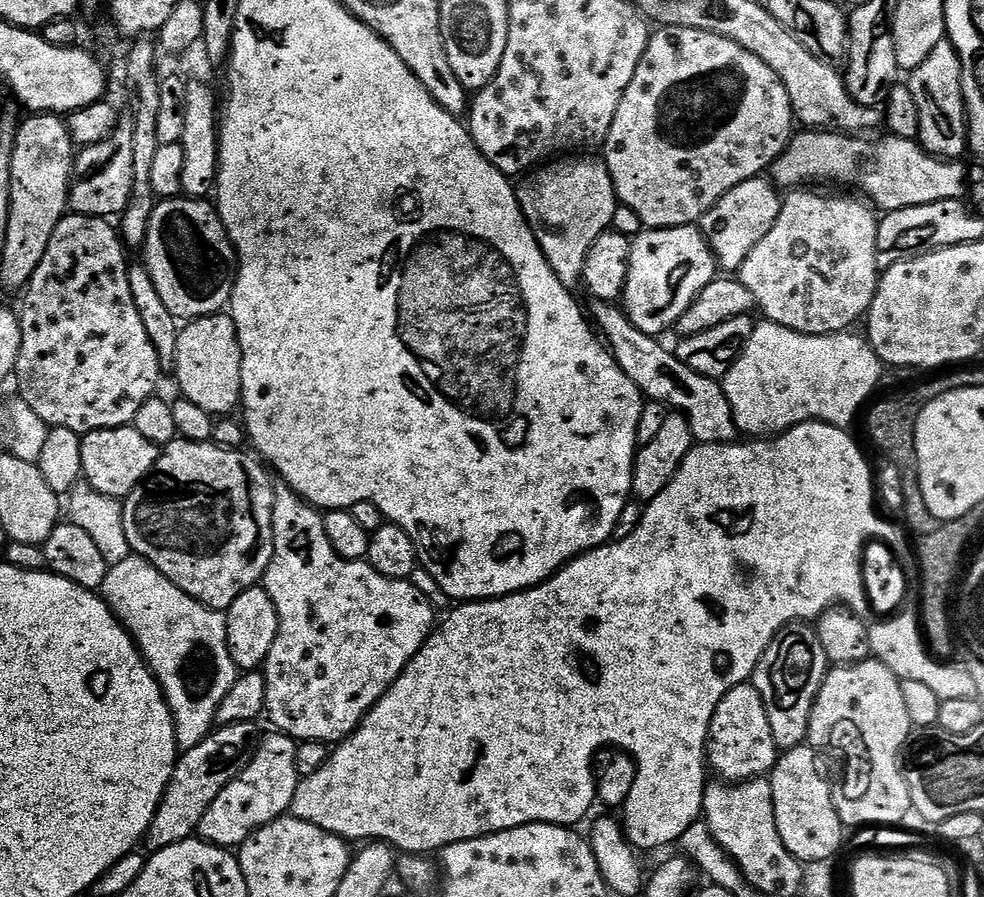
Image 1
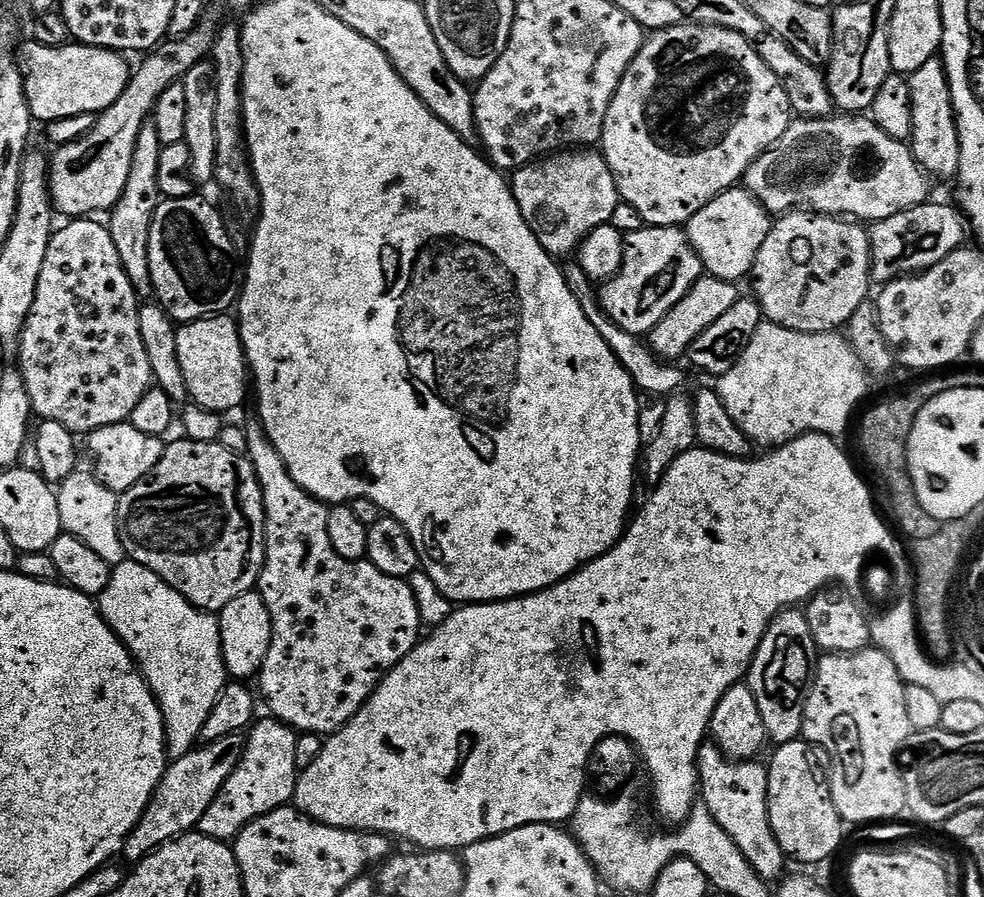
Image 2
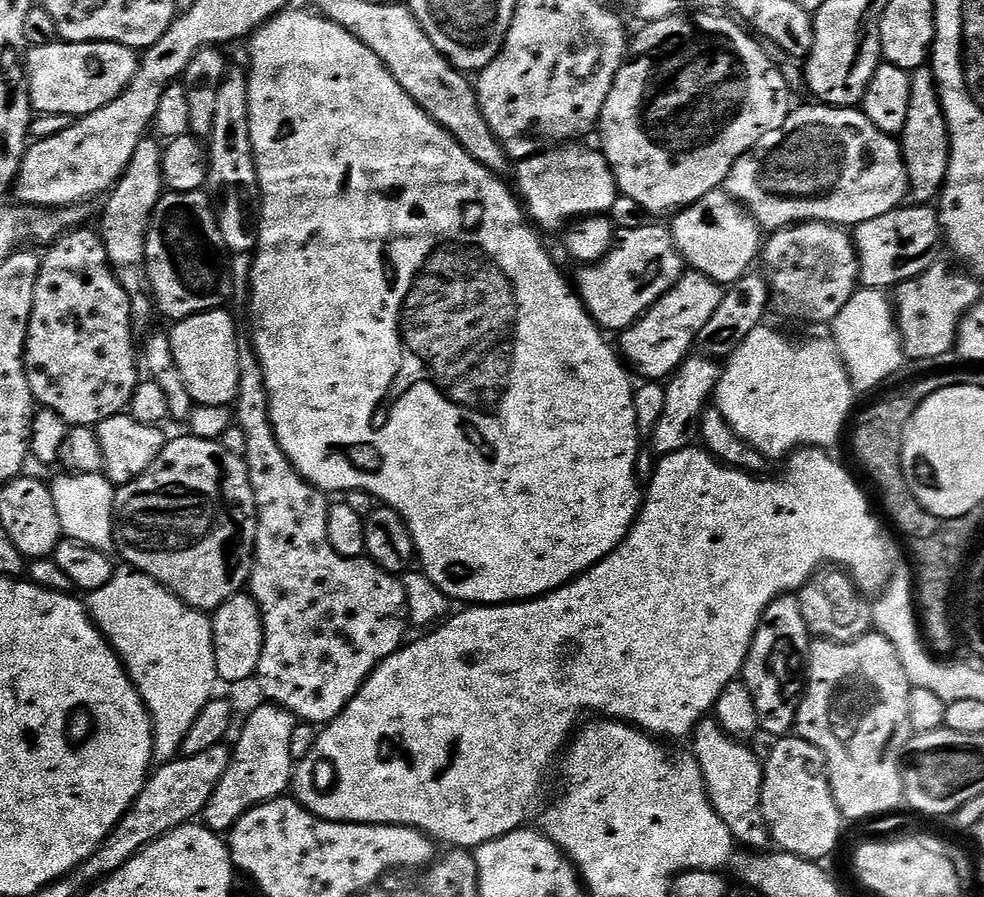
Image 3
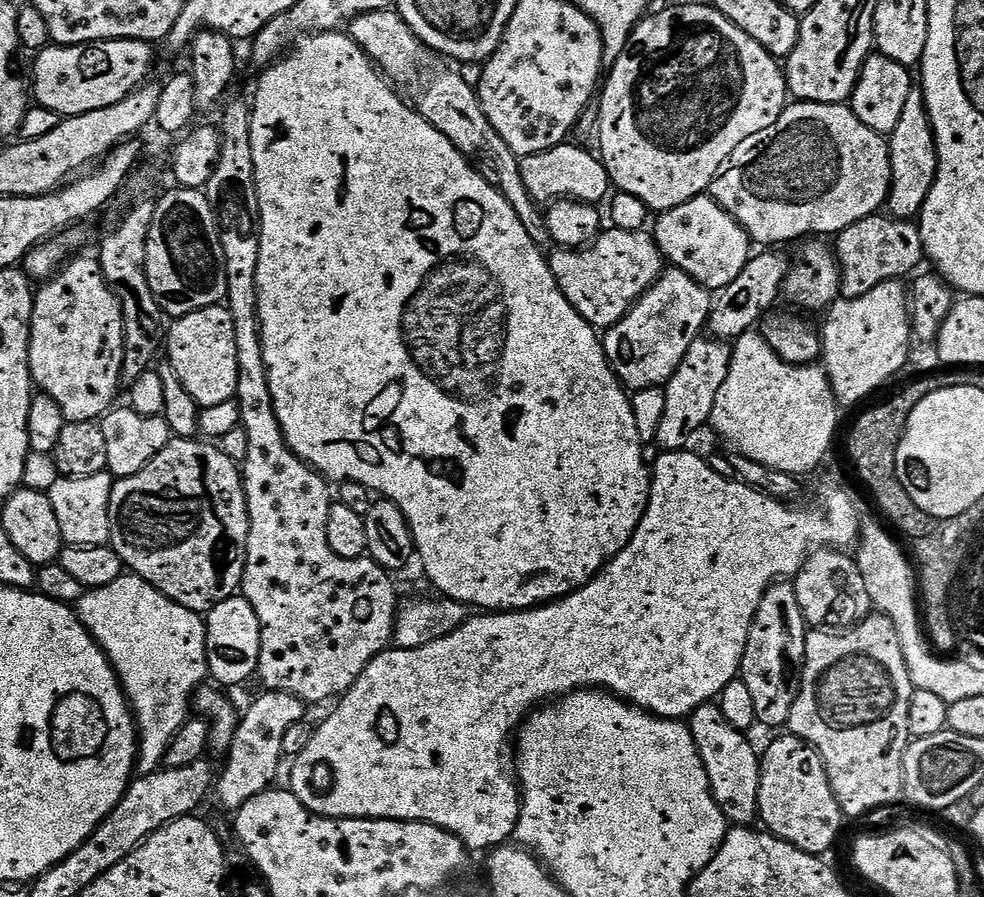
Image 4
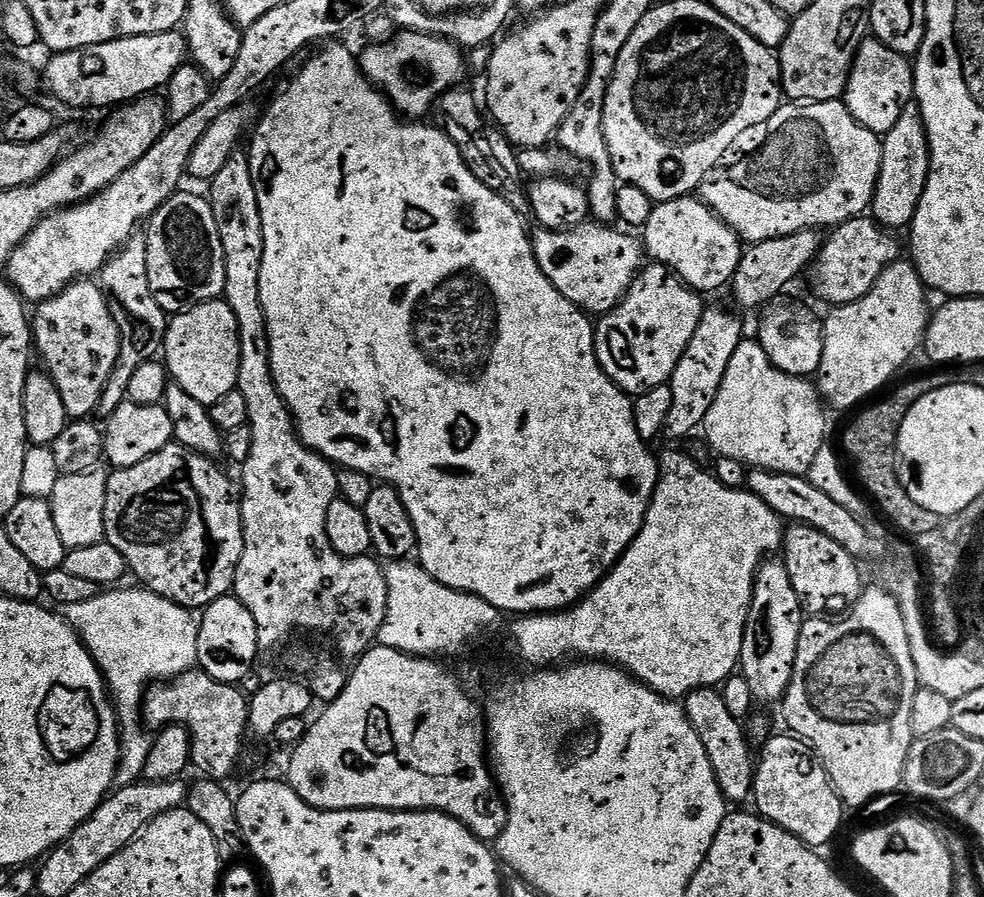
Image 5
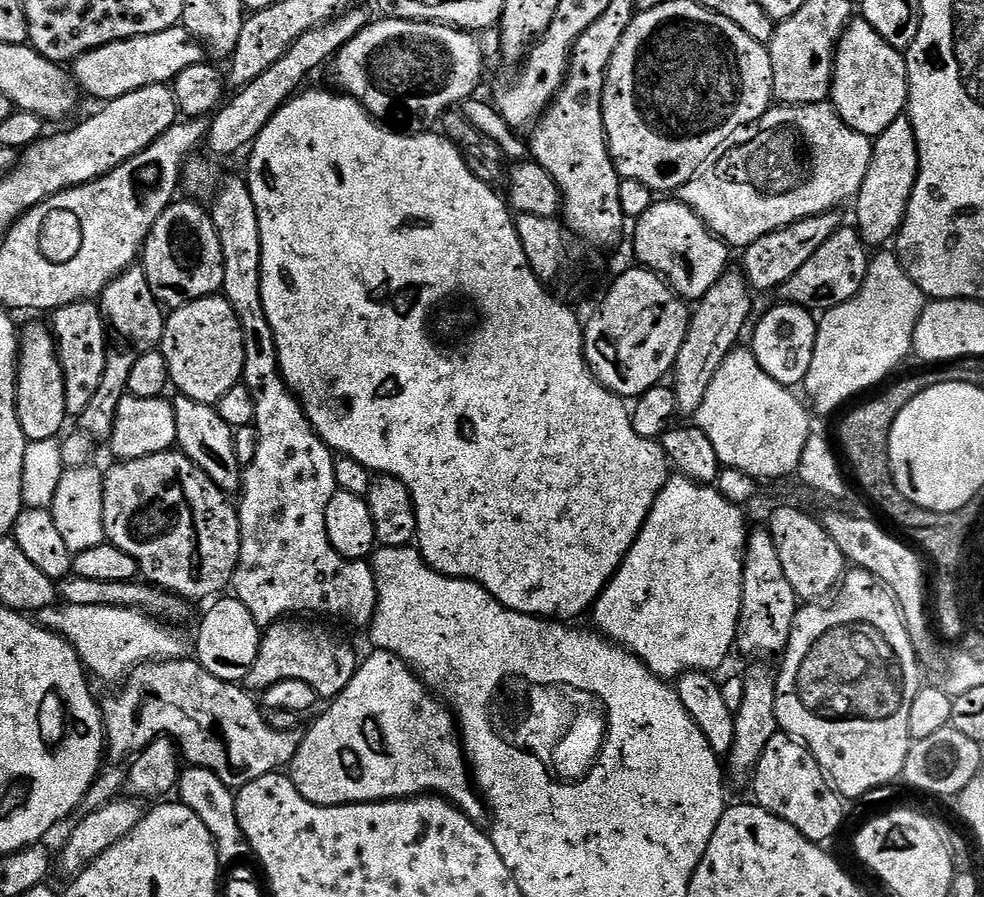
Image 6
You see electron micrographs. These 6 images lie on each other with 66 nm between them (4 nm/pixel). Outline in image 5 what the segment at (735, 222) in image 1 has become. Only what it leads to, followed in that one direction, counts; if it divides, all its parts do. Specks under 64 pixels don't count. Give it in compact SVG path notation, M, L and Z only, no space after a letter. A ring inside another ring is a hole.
M695 195L657 203L644 223L642 247L655 263L664 265L671 275L701 294L727 289L745 253L736 231L723 224L716 213Z

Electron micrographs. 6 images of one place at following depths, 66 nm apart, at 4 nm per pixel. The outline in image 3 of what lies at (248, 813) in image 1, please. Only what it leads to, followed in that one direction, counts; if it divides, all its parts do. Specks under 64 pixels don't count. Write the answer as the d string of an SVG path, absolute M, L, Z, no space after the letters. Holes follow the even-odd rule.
M267 702L261 703L261 708L256 708L248 716L248 721L244 724L244 729L240 732L236 744L232 748L232 761L222 774L222 782L214 790L210 802L202 813L202 823L204 827L217 834L227 833L242 818L242 814L249 812L251 808L257 808L260 804L265 804L271 800L281 799L284 792L289 791L290 785L294 780L294 761L291 758L290 740L294 735L294 730L298 721L292 713L287 712L285 708L279 708L277 704Z

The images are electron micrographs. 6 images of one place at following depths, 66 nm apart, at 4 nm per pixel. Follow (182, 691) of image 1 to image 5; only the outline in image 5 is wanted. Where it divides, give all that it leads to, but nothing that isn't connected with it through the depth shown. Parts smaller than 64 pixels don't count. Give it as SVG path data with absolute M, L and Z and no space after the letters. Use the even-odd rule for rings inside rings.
M143 586L124 587L97 591L96 596L86 598L86 602L65 604L62 608L64 619L75 628L80 640L88 647L88 653L100 667L122 725L116 788L137 783L143 777L147 758L150 757L154 740L151 735L147 736L149 733L142 725L146 689L157 682L171 682L177 676L193 671L199 661L200 626L189 609Z

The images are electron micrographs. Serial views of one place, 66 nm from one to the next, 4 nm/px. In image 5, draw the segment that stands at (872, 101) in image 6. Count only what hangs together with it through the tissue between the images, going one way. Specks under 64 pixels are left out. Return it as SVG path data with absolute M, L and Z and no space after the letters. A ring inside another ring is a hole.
M875 38L864 39L848 73L848 85L842 99L850 114L862 126L866 126L866 130L877 134L890 131L904 107L914 100L914 68L909 57L890 50Z

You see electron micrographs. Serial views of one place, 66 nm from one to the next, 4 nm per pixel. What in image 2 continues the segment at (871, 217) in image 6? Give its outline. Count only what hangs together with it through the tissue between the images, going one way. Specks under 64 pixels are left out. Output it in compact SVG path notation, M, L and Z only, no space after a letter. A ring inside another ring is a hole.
M937 58L918 66L916 72L907 77L912 99L912 138L910 147L918 166L929 177L951 181L958 170L960 139L954 114L954 102L950 98L950 86L946 78L943 59Z

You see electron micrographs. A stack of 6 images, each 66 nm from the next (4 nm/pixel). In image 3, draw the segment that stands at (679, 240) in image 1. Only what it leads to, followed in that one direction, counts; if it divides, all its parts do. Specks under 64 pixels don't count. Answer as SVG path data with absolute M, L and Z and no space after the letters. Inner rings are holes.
M646 222L634 230L619 229L618 243L597 264L579 269L574 288L592 321L605 333L625 332L642 319L675 286L686 271L684 259L674 246L671 231L660 222ZM656 223L656 224L652 224Z

